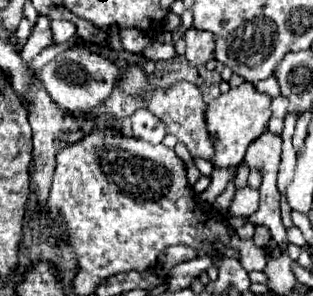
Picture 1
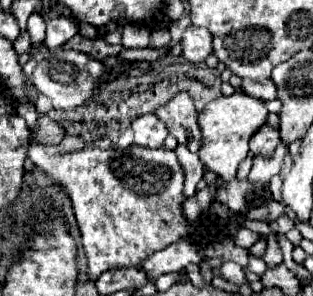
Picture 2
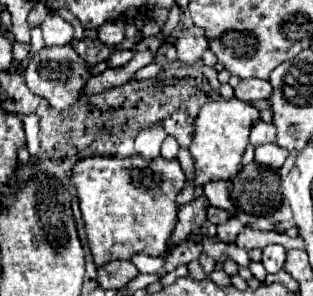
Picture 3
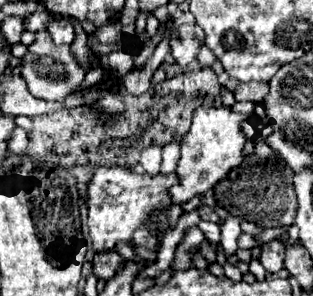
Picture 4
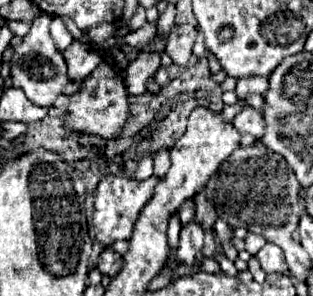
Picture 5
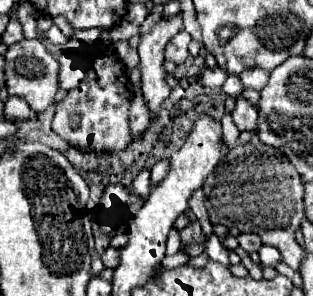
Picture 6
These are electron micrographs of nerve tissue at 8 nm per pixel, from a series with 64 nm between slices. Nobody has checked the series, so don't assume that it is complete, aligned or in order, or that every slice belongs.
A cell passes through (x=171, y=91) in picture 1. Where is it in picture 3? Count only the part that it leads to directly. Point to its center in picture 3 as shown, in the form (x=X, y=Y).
(x=180, y=125)

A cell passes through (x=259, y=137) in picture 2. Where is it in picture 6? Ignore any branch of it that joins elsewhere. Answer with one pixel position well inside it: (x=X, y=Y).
(x=245, y=116)

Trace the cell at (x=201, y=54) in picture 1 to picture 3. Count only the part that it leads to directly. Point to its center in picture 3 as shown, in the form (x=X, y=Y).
(x=191, y=43)

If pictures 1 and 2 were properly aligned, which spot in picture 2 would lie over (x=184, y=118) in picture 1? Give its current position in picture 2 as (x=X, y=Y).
(x=184, y=117)

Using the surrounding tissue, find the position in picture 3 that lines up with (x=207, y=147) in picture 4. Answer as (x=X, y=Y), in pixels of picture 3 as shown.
(x=209, y=142)

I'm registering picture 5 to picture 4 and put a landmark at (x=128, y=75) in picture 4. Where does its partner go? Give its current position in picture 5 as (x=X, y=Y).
(x=126, y=71)

